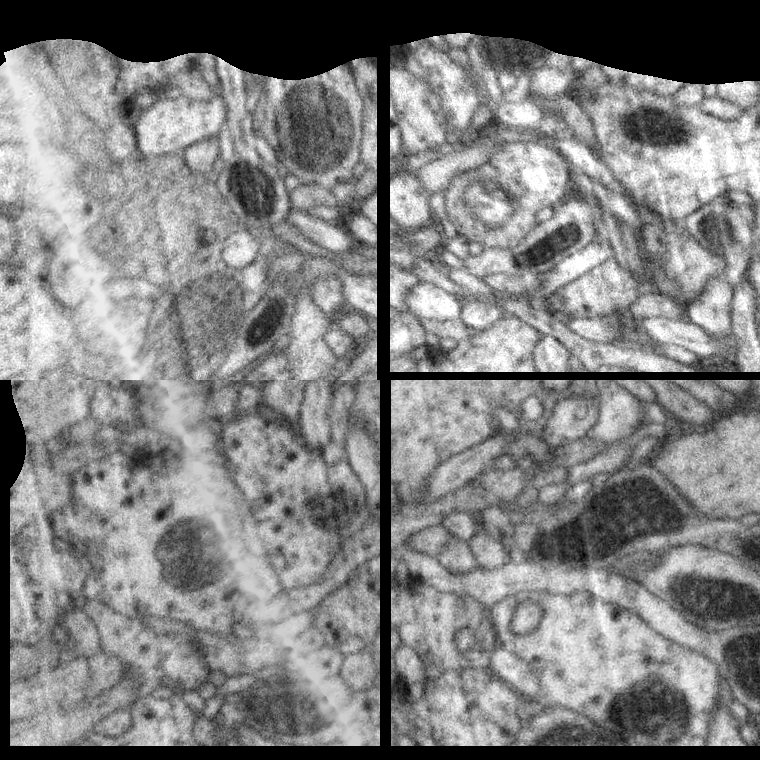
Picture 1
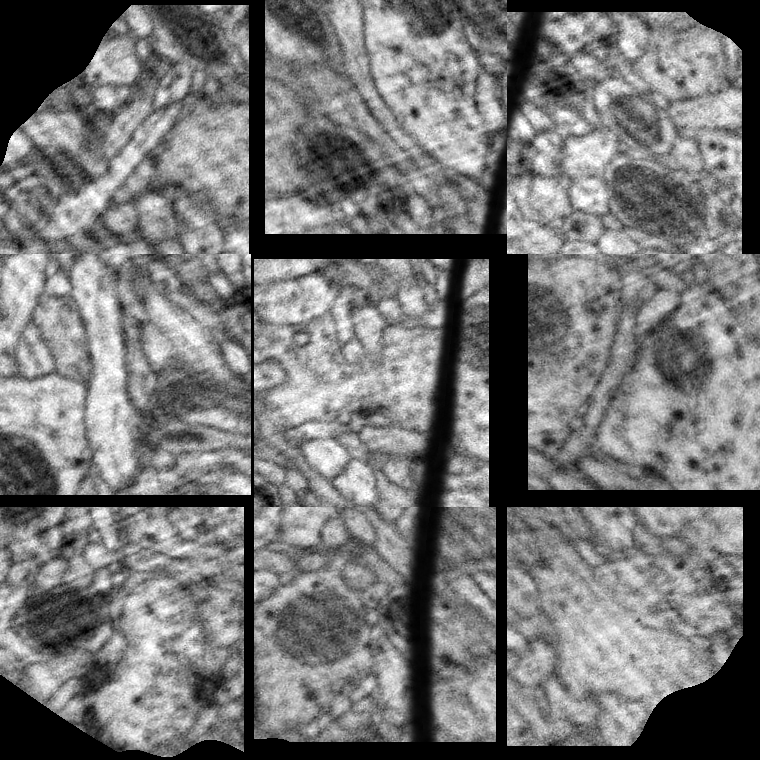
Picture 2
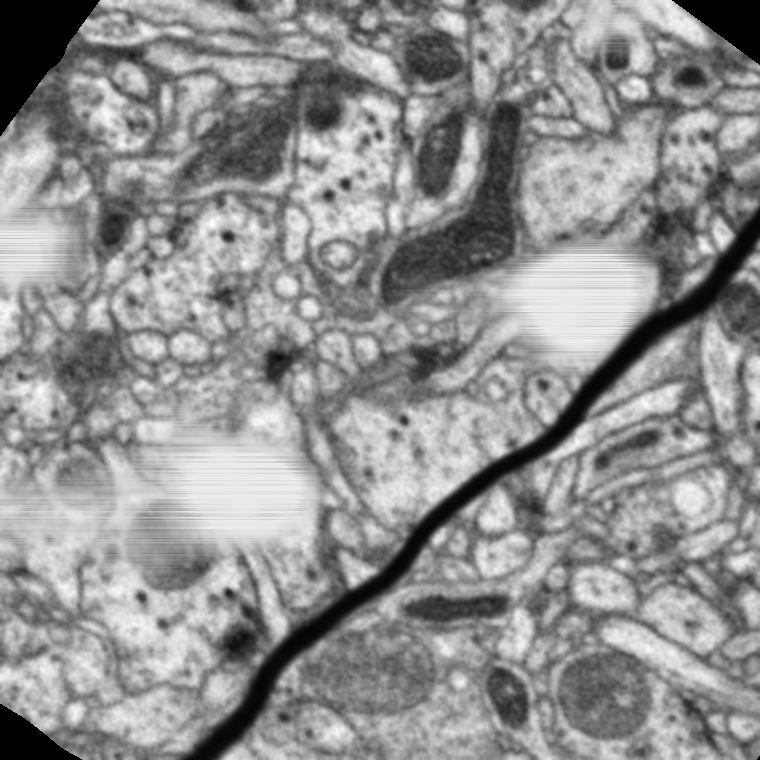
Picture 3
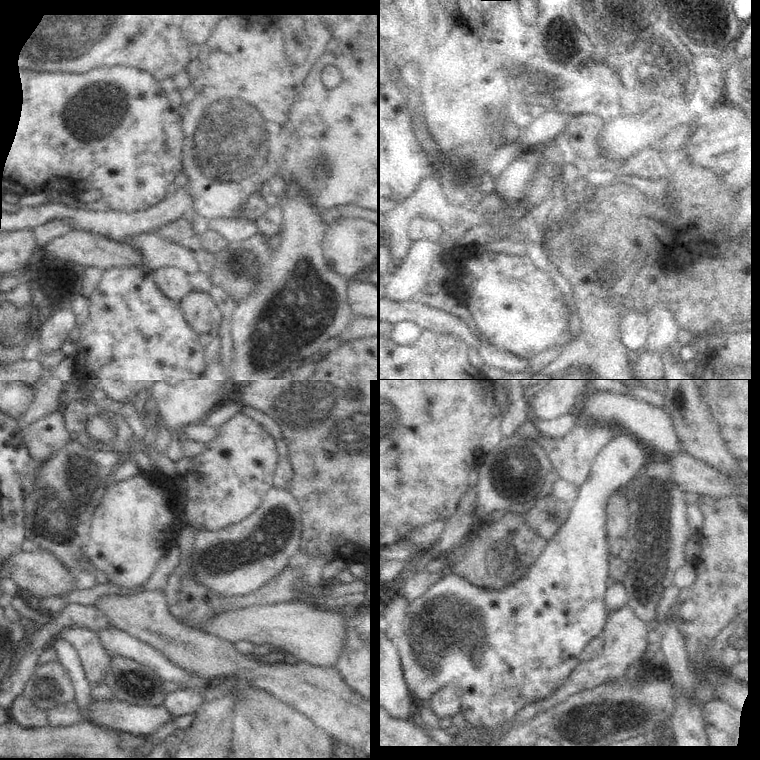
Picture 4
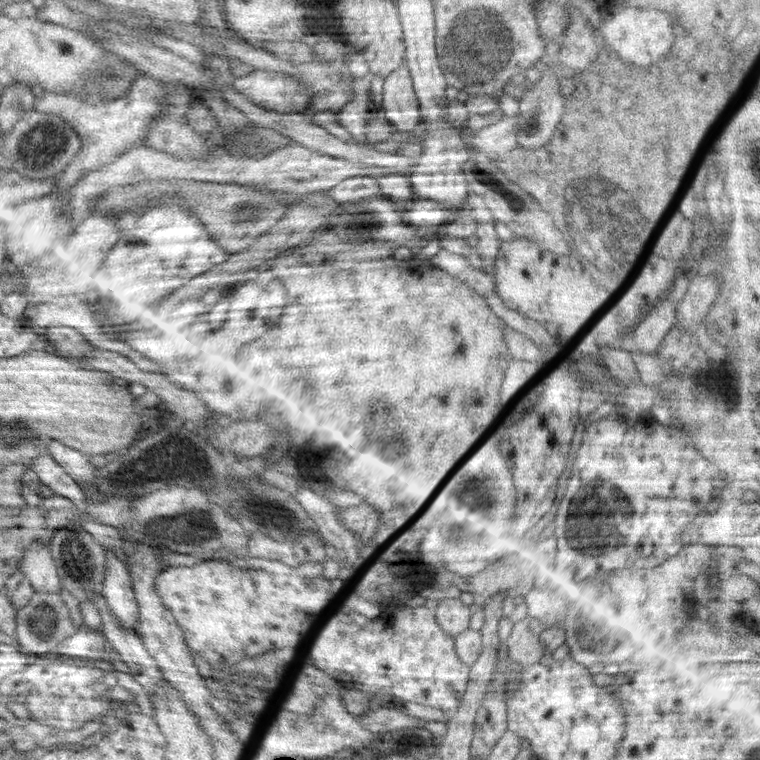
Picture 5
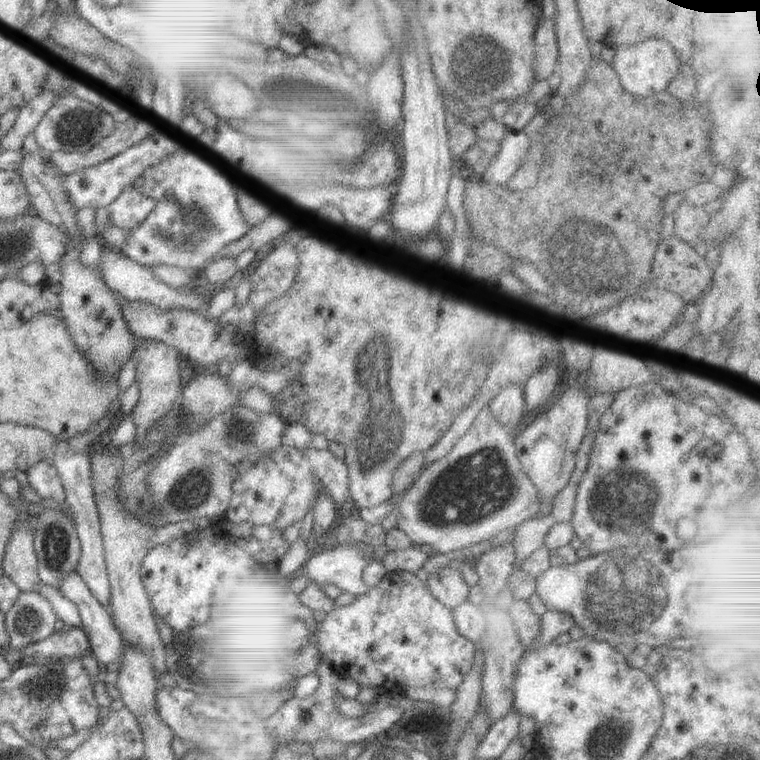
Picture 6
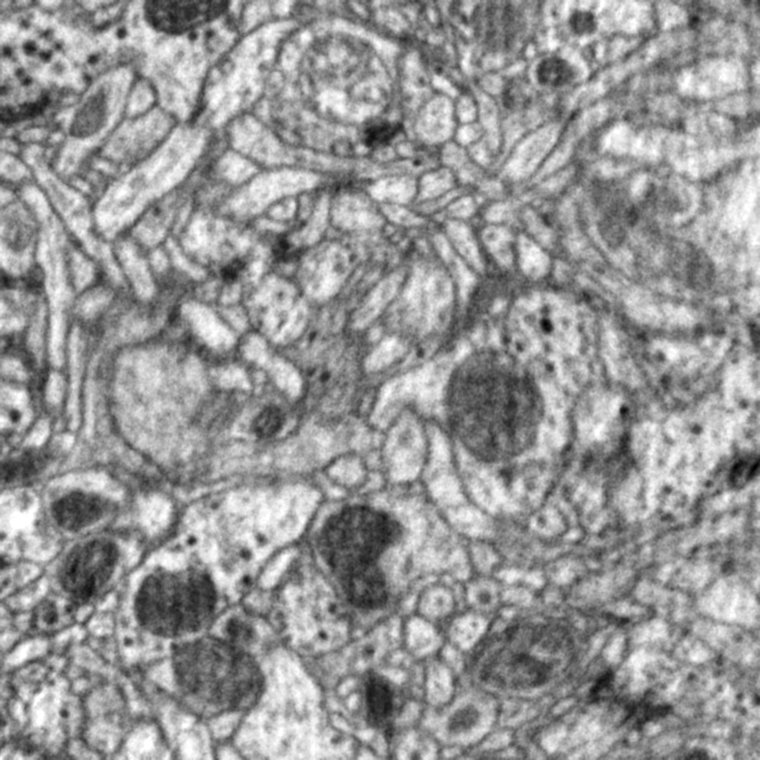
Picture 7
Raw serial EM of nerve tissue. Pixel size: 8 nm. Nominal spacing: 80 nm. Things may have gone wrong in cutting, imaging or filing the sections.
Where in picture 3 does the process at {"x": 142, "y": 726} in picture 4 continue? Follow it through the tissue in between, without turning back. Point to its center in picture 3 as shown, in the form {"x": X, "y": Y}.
{"x": 456, "y": 25}

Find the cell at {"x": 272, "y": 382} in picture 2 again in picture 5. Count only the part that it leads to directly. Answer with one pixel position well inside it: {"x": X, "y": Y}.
{"x": 255, "y": 304}

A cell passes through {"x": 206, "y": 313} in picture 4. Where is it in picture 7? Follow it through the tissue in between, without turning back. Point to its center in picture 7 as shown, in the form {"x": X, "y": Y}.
{"x": 435, "y": 602}

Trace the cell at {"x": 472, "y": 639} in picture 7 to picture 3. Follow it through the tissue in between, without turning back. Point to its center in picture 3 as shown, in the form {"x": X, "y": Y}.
{"x": 150, "y": 345}

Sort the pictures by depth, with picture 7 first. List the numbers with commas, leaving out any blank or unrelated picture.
7, 2, 1, 3, 5, 6, 4

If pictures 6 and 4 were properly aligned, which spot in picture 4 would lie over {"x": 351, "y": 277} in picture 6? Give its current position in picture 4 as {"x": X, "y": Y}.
{"x": 427, "y": 464}

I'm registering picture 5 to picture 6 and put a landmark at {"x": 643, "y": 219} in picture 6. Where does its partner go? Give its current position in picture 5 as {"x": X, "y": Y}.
{"x": 660, "y": 192}

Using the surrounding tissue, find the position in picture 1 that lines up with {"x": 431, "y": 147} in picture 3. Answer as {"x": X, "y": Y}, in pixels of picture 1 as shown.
{"x": 689, "y": 599}

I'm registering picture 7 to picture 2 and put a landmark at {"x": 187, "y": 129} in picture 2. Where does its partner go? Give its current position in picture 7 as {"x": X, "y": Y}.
{"x": 89, "y": 380}

